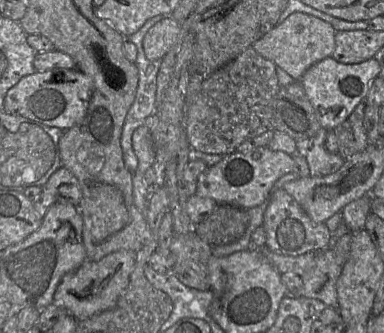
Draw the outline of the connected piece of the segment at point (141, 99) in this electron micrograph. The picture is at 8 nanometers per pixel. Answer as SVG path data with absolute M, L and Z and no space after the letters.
M155 16L149 19L135 34L125 37L137 48L135 64L139 71L139 82L135 100L126 116L121 137L124 163L133 174L138 168L138 158L133 149L132 137L134 131L145 125L145 120L157 108L157 75L162 62L162 59L150 61L146 58L143 49L143 39L148 30L165 17L169 16Z

